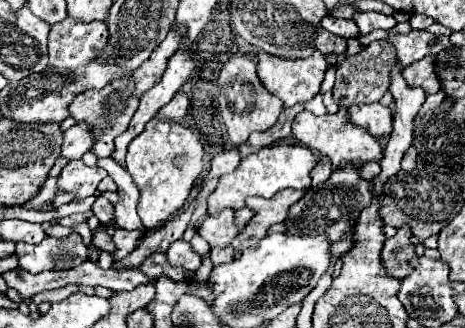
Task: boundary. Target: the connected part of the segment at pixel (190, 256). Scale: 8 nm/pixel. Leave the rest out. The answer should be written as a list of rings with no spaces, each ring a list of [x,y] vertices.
[[[184,239],[174,241],[174,245],[170,245],[170,249],[166,251],[166,257],[172,265],[182,265],[186,273],[194,273],[200,267],[200,255]]]

